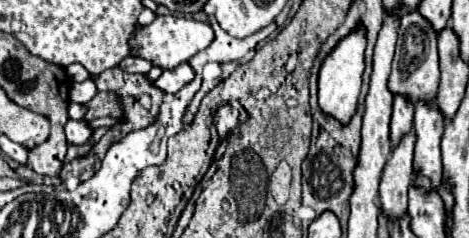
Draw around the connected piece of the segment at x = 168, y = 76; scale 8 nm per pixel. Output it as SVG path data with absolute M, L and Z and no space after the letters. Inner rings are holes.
M179 64L173 70L163 70L163 74L153 82L153 86L159 88L159 90L163 90L163 92L175 94L177 90L181 90L191 80L193 80L191 66L189 64Z

